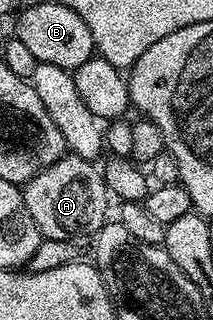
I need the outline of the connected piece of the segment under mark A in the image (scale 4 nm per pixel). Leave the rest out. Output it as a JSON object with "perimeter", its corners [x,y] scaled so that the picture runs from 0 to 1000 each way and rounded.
{"perimeter":[[[315,478],[282,503],[263,503],[183,547],[155,547],[103,584],[113,641],[131,641],[131,666],[150,666],[150,691],[169,691],[188,728],[221,750],[343,750],[366,741],[347,734],[441,741],[507,694],[498,566],[479,553],[474,531],[441,519],[427,500]]]}

